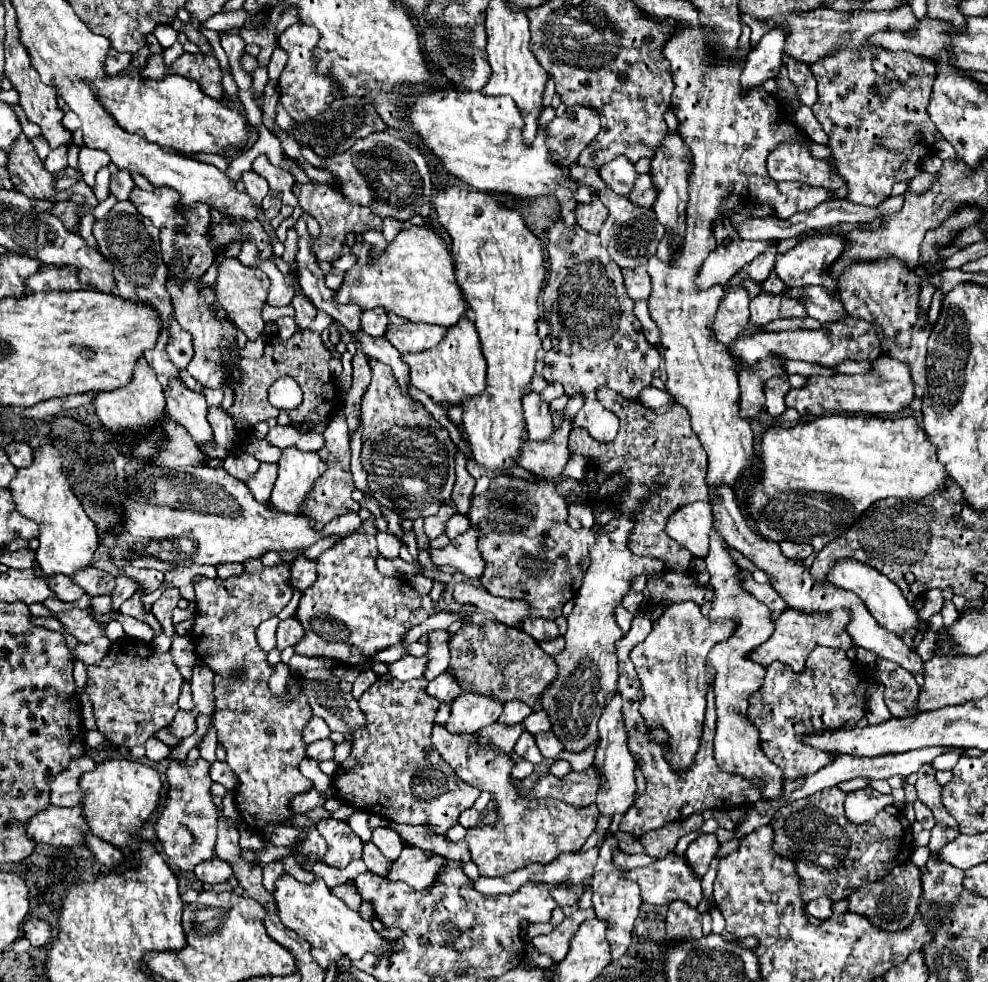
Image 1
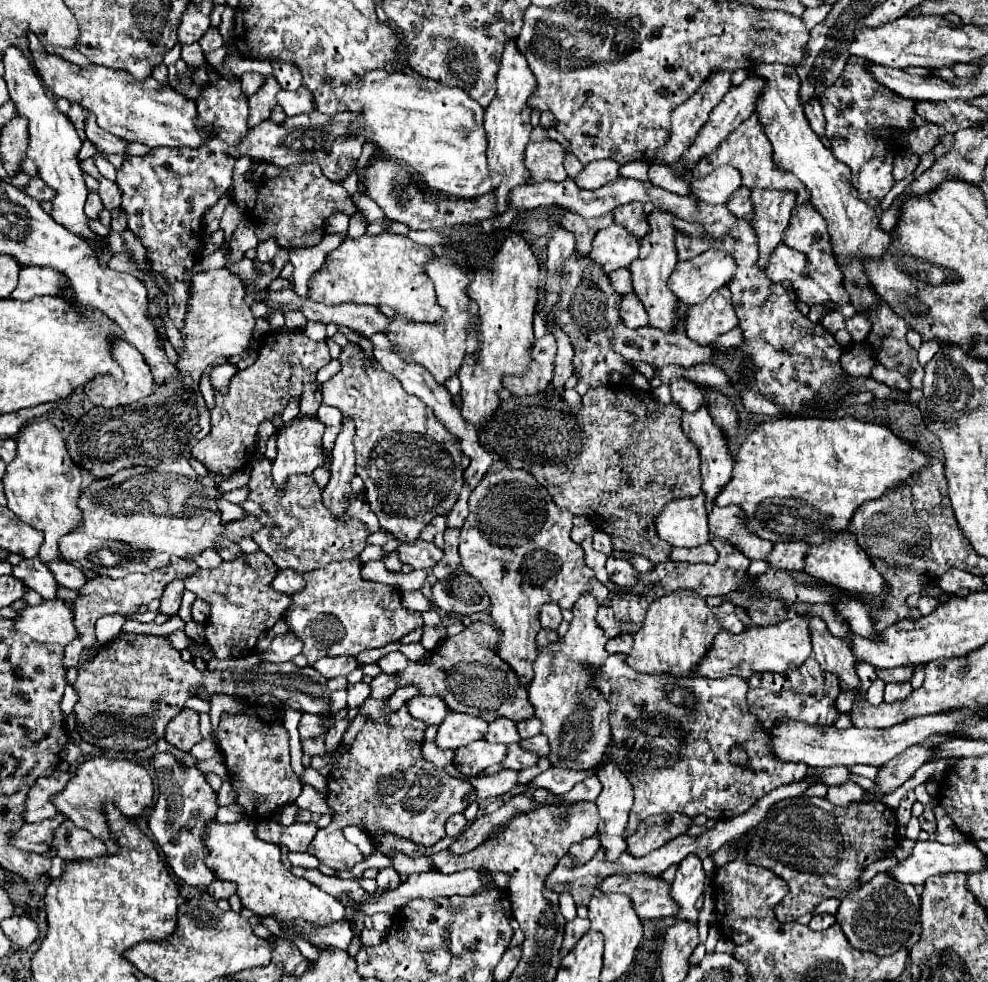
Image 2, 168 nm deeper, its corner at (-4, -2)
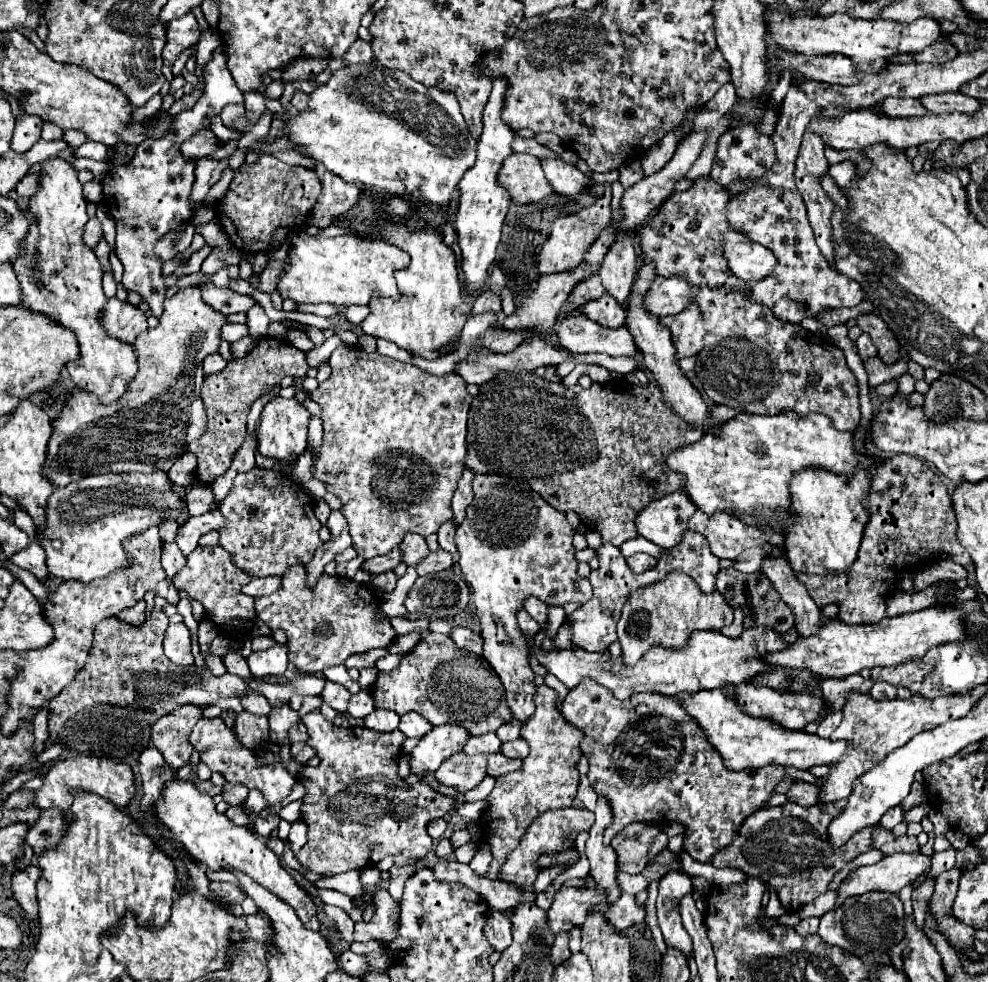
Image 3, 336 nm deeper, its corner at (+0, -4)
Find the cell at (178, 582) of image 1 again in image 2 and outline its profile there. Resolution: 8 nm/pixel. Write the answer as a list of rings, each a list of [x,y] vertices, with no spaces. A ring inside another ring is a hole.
[[[172,556],[170,564],[164,566],[164,568],[158,568],[158,570],[152,570],[150,574],[128,574],[120,580],[112,580],[112,578],[104,576],[96,576],[90,578],[80,590],[78,590],[78,598],[72,600],[72,614],[74,614],[74,626],[78,630],[78,638],[68,644],[64,648],[64,660],[62,660],[62,668],[72,668],[78,664],[82,652],[86,648],[98,648],[98,640],[96,640],[96,634],[94,634],[94,624],[100,616],[104,614],[116,614],[116,612],[122,612],[122,614],[128,614],[128,612],[134,612],[138,606],[142,604],[150,604],[152,600],[160,600],[162,596],[162,590],[164,586],[174,580],[174,578],[184,578],[184,576],[190,576],[198,570],[198,566],[192,561],[186,561],[182,558]]]

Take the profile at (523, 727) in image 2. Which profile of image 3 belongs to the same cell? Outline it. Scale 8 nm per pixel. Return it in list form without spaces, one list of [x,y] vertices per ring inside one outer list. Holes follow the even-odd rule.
[[[510,720],[504,726],[500,726],[496,730],[496,734],[498,734],[498,738],[502,742],[510,742],[510,740],[518,740],[520,738],[520,728],[522,728],[522,724],[518,720]]]

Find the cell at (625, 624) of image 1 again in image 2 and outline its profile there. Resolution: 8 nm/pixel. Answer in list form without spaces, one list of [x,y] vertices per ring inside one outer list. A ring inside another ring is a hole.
[[[498,470],[488,472],[480,484],[470,494],[470,514],[464,520],[464,526],[460,530],[460,558],[462,568],[470,576],[474,576],[486,594],[490,596],[490,616],[498,630],[502,632],[502,638],[498,640],[496,654],[508,662],[508,666],[518,674],[518,682],[522,688],[528,688],[532,682],[532,664],[536,660],[538,648],[536,648],[536,634],[540,628],[534,628],[538,624],[538,608],[546,602],[558,604],[561,609],[572,609],[574,602],[582,594],[592,594],[598,598],[598,602],[608,599],[608,588],[600,584],[594,576],[594,572],[584,564],[584,550],[572,542],[570,530],[572,530],[574,515],[566,510],[556,508],[546,488],[542,488],[526,470]]]

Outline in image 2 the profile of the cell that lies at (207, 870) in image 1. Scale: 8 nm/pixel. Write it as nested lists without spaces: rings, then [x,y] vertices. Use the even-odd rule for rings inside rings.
[[[215,878],[210,886],[206,889],[206,892],[215,898],[215,901],[220,899],[229,899],[236,891],[236,884],[233,882],[226,882]]]

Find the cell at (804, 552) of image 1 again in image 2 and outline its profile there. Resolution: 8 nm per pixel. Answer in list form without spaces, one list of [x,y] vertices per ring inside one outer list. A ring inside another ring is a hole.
[[[778,542],[768,554],[768,566],[774,570],[802,570],[808,546],[798,542]]]

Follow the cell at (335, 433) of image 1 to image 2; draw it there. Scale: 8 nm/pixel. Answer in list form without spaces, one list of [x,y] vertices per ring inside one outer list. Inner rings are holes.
[[[262,458],[260,462],[256,462],[252,466],[252,474],[250,474],[250,482],[248,482],[248,498],[246,502],[240,504],[240,508],[244,510],[246,516],[254,516],[262,522],[262,530],[252,534],[252,540],[260,546],[260,550],[264,554],[268,554],[272,558],[272,562],[276,564],[278,570],[294,570],[294,572],[310,572],[314,568],[322,568],[324,564],[336,562],[336,560],[354,560],[362,550],[364,550],[364,540],[368,536],[368,530],[364,524],[356,522],[356,520],[348,520],[346,516],[342,518],[332,518],[330,512],[326,510],[326,506],[322,504],[322,492],[318,490],[316,482],[312,476],[290,476],[286,480],[284,488],[274,486],[272,476],[270,476],[270,460]]]

